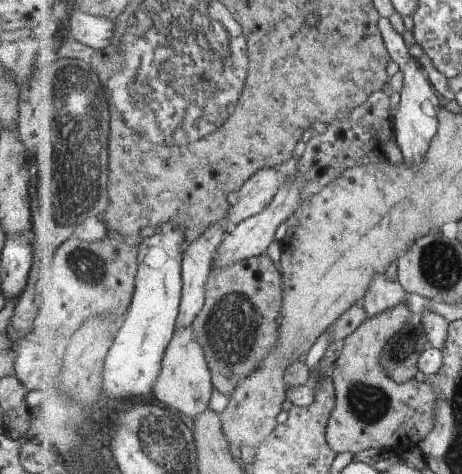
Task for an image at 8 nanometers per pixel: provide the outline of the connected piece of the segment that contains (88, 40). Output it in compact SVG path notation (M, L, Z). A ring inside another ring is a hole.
M70 6L71 38L87 47L103 52L113 40L115 22L89 14L85 14Z

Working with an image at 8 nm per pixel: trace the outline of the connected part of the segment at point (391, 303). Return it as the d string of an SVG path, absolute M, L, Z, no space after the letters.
M385 272L377 274L364 298L367 318L375 318L391 308L397 308L407 298L407 294L398 276L396 279L389 280Z

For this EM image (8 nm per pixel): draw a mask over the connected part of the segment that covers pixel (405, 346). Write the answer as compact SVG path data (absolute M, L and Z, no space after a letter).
M418 319L416 324L407 322L388 342L383 350L381 364L395 382L413 380L419 372L419 361L429 345L424 325Z

